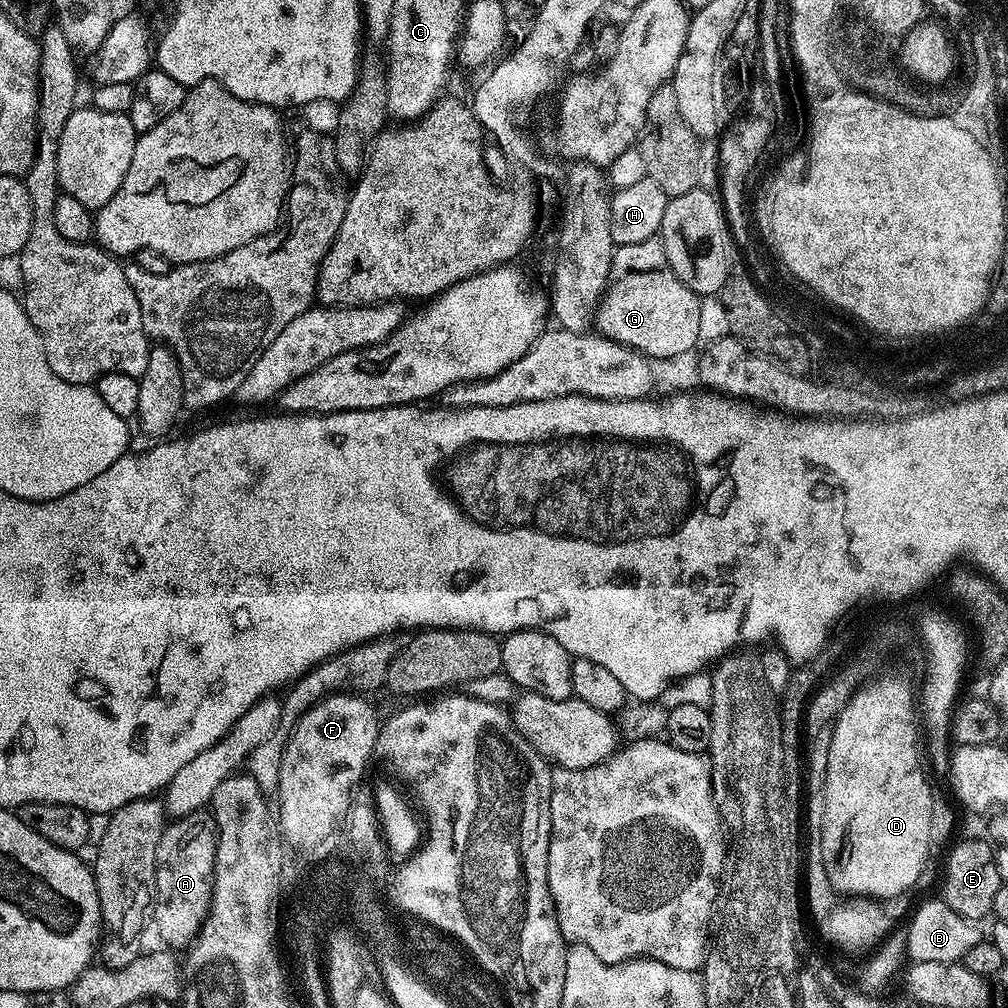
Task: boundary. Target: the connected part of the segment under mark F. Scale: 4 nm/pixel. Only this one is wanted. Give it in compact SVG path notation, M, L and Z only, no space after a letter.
M360 694L328 696L325 700L319 700L303 718L297 720L292 735L284 745L280 771L278 827L283 838L291 838L296 844L311 843L322 835L331 837L335 833L336 823L344 820L352 794L363 781L360 779L368 768L368 759L373 759L382 723L381 717L376 717L375 710L364 700L367 699Z

